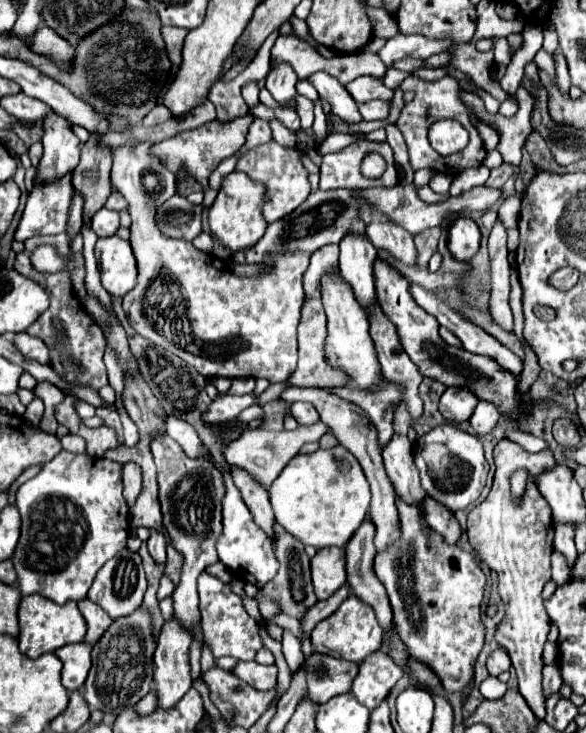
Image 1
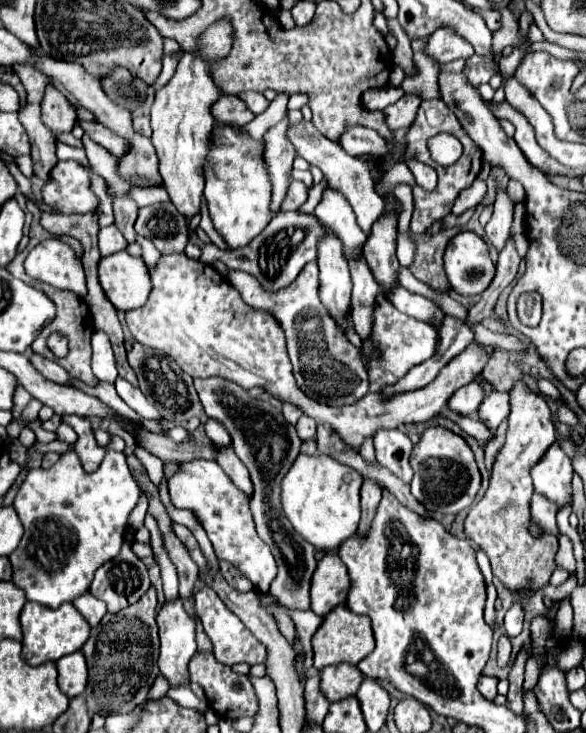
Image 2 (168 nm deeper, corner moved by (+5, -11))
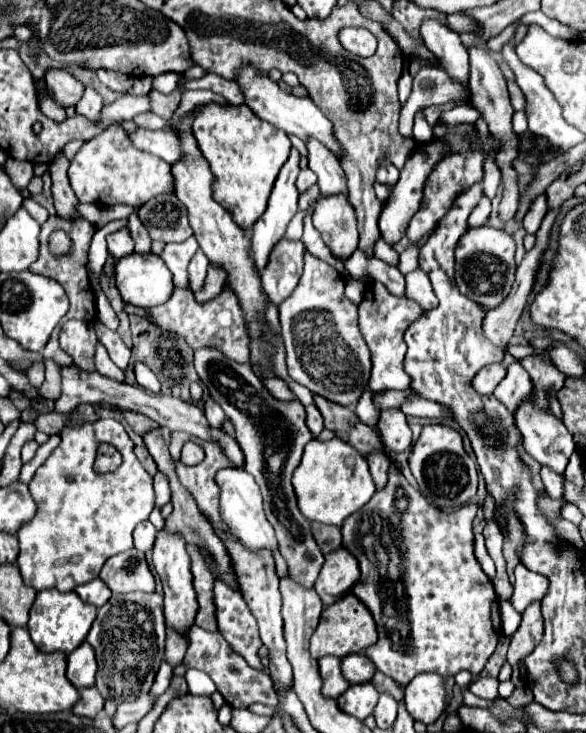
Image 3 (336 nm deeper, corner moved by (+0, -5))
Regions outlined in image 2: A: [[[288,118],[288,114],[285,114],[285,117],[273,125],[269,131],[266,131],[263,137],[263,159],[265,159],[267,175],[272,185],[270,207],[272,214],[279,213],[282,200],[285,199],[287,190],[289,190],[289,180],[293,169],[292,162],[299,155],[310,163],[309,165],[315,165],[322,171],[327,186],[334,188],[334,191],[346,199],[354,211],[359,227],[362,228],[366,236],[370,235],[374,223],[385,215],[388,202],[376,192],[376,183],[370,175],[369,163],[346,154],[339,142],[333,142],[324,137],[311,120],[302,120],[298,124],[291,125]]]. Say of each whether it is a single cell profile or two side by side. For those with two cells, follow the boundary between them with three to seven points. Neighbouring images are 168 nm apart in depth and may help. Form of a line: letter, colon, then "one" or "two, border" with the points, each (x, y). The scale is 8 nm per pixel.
A: two, border (290, 123), (287, 128), (286, 137), (293, 145), (297, 154)

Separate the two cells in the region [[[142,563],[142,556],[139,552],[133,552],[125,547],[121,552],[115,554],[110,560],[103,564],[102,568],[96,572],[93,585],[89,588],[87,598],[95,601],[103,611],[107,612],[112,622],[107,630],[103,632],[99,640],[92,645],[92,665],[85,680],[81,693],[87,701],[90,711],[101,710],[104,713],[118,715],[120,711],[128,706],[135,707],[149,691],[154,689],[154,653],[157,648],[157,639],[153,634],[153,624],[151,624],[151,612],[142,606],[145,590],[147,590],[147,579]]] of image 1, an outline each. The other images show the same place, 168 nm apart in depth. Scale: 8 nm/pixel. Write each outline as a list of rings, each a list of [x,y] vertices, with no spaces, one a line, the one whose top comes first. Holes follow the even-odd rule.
[[[127,547],[123,548],[121,552],[107,560],[102,568],[96,572],[93,585],[89,588],[86,597],[99,604],[111,619],[129,616],[135,609],[142,606],[145,590],[148,587],[143,568],[140,553],[133,552],[133,550],[129,550]]]
[[[143,606],[135,609],[129,616],[116,617],[112,619],[107,630],[103,632],[99,640],[92,645],[92,665],[85,680],[81,693],[87,701],[90,711],[101,710],[104,713],[118,715],[120,711],[128,706],[135,707],[149,691],[154,689],[154,653],[157,648],[157,639],[153,634],[153,624],[151,624],[151,612],[145,610]]]

